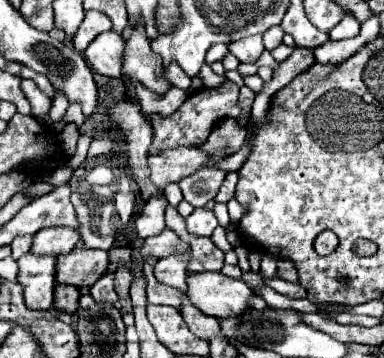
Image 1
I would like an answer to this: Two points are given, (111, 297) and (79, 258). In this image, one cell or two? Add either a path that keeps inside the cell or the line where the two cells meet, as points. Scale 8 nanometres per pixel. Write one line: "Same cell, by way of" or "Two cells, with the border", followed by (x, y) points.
Two cells, with the border (90, 288), (92, 288), (92, 285), (94, 285), (94, 283), (96, 283), (96, 281), (100, 279), (100, 277), (103, 277), (105, 274), (109, 272)

